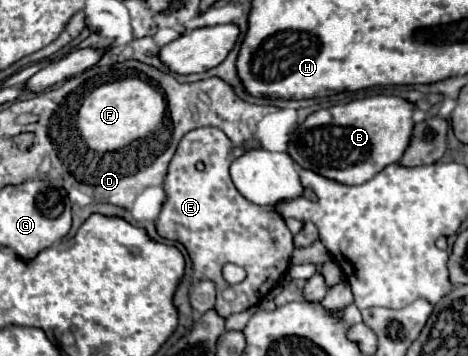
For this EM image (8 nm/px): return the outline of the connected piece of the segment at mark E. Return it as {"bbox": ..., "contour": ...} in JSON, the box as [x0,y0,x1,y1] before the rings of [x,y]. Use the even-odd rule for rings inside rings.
{"bbox":[155,127,295,317],"contour":[[[199,127],[185,133],[163,179],[167,199],[155,221],[157,233],[163,239],[179,241],[187,249],[191,257],[191,283],[213,279],[217,287],[215,311],[221,317],[255,307],[271,289],[275,289],[289,271],[295,247],[283,217],[269,205],[249,203],[233,185],[229,167],[243,153],[245,149],[233,145],[217,127]],[[229,261],[247,271],[245,281],[233,285],[233,301],[223,299],[223,289],[231,285],[223,279],[221,267]]]}

